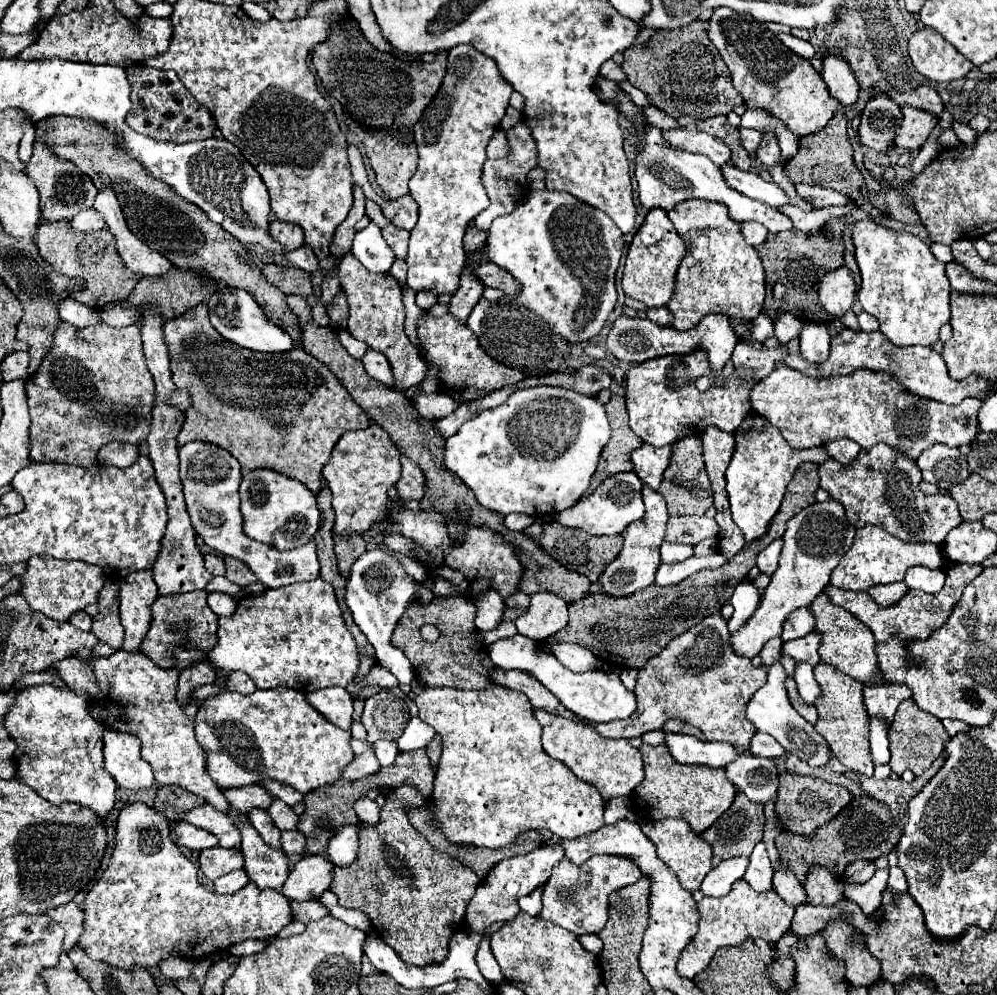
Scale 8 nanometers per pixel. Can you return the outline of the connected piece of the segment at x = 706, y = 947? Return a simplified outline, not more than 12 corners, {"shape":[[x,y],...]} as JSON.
{"shape":[[741,879],[699,903],[699,933],[677,971],[693,979],[723,945],[775,943],[795,907]]}

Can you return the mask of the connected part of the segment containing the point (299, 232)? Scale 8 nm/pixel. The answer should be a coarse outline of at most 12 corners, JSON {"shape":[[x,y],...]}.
{"shape":[[271,221],[271,235],[287,251],[303,245],[295,223]]}

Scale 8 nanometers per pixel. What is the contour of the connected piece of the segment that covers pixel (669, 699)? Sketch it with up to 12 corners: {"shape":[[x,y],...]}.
{"shape":[[719,613],[647,659],[637,709],[589,723],[641,737],[669,719],[749,749],[767,669],[735,655]]}

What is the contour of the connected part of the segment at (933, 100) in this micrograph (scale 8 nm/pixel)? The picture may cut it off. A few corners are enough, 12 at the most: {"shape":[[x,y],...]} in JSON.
{"shape":[[925,84],[911,93],[887,95],[899,107],[929,111],[941,117],[944,110],[937,91]]}

